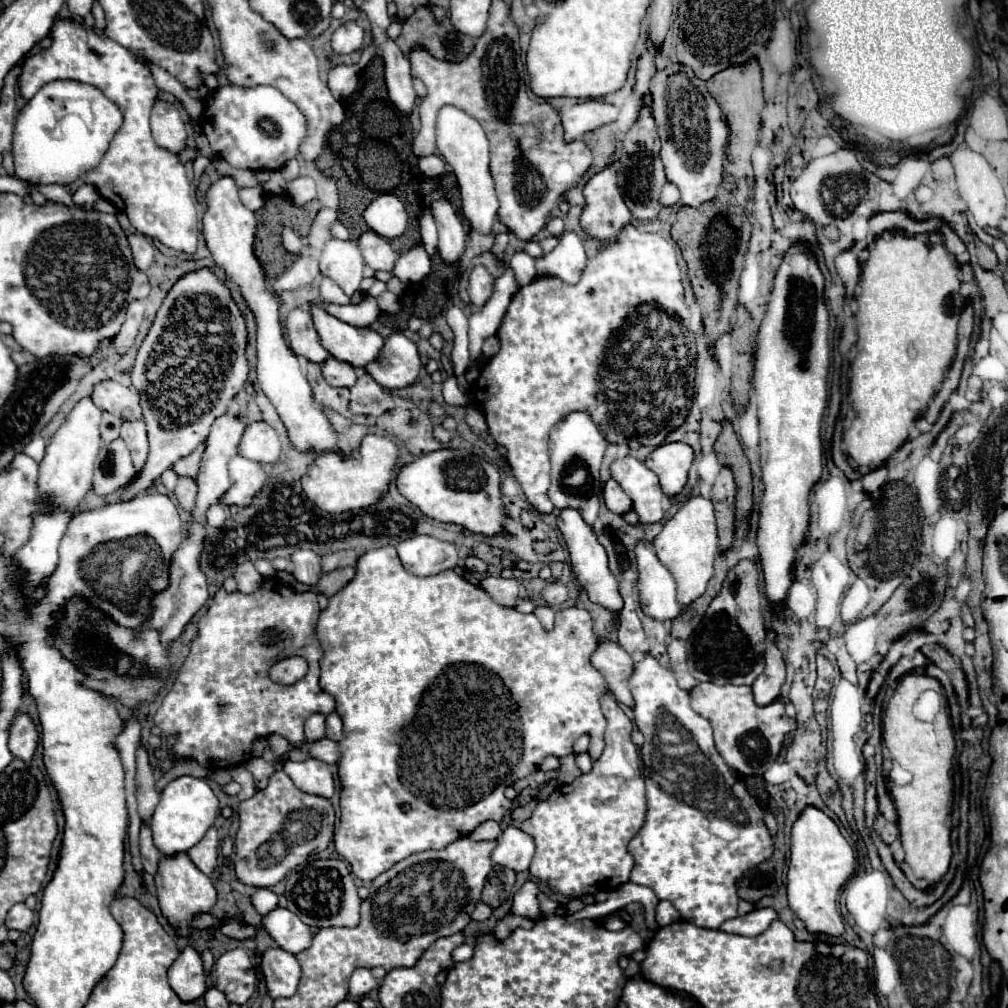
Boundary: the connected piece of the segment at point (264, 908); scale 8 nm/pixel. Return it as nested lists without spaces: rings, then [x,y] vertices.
[[[260,888],[260,890],[252,896],[252,902],[254,902],[254,908],[256,908],[262,916],[266,916],[268,912],[272,912],[272,910],[278,908],[278,896],[276,896],[272,890],[268,890],[268,888]]]

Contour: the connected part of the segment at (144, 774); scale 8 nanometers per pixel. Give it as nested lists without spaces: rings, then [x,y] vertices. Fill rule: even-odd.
[[[138,744],[136,750],[136,798],[138,798],[138,812],[140,818],[148,818],[152,816],[152,810],[156,808],[160,792],[156,790],[156,778],[154,778],[154,770],[150,766],[148,760],[148,750]]]

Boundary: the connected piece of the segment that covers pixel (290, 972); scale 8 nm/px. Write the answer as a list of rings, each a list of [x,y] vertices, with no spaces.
[[[270,948],[262,954],[262,974],[268,994],[276,998],[290,998],[296,994],[300,980],[300,964],[294,954],[282,948]]]

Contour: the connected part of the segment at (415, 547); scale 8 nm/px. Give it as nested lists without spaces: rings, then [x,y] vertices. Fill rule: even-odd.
[[[412,536],[396,548],[404,568],[416,576],[434,576],[458,566],[456,546],[432,536]]]

